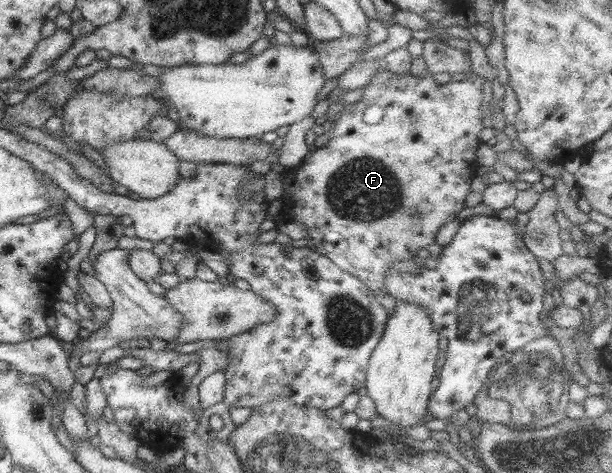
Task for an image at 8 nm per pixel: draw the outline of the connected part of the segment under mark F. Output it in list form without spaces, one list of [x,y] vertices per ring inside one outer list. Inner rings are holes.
[[[381,69],[375,78],[370,80],[368,86],[360,90],[360,98],[357,102],[347,105],[339,113],[339,119],[333,122],[333,126],[329,130],[329,136],[325,145],[321,145],[302,160],[301,166],[295,168],[286,168],[282,173],[282,195],[280,196],[281,221],[299,222],[305,232],[307,232],[307,246],[317,252],[321,256],[328,258],[341,270],[349,272],[365,284],[365,286],[375,295],[385,295],[385,273],[389,269],[389,263],[395,261],[413,260],[417,256],[420,248],[426,248],[429,244],[434,243],[435,232],[441,228],[443,224],[451,222],[455,219],[457,213],[464,208],[463,200],[470,192],[470,182],[476,176],[476,169],[479,164],[475,157],[475,150],[480,145],[479,132],[487,124],[487,116],[484,109],[481,108],[481,101],[484,97],[482,94],[482,83],[486,78],[476,73],[468,74],[467,78],[460,82],[448,82],[444,84],[436,84],[430,74],[420,78],[411,74],[391,74],[387,69]],[[371,105],[377,105],[383,109],[383,117],[379,122],[367,124],[362,120],[363,110]]]

